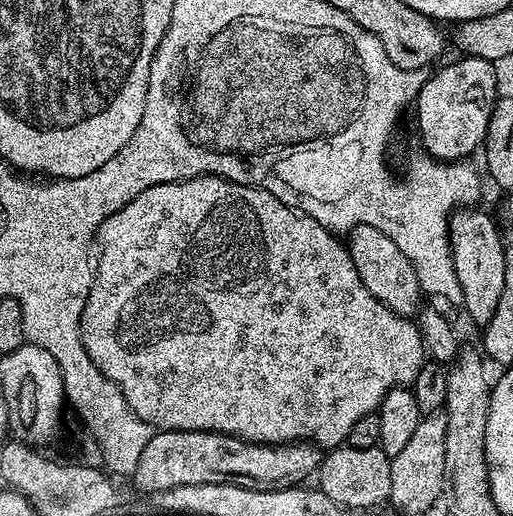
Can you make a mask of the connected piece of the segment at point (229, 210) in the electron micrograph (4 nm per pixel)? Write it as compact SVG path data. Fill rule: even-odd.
M194 176L190 180L177 180L152 186L148 190L144 190L144 194L136 194L136 198L132 198L132 202L128 202L128 206L116 210L116 214L104 218L104 222L98 227L94 284L90 287L88 302L84 306L84 314L82 315L82 341L86 353L89 354L90 360L96 362L96 366L105 376L114 380L116 386L120 386L130 409L155 430L163 432L222 432L225 436L238 436L241 440L247 440L253 444L289 444L307 440L322 450L345 445L348 430L352 430L352 425L359 418L377 413L384 394L388 394L388 390L413 385L416 374L420 374L422 365L427 363L428 355L417 323L413 319L396 314L367 290L364 282L360 282L360 274L356 274L356 266L352 266L349 247L343 241L341 244L338 240L341 239L335 233L329 232L324 226L320 226L320 222L316 222L316 218L305 216L298 209L280 202L280 198L276 198L268 190L255 188L252 184L237 184L231 180L225 180L223 176Z

